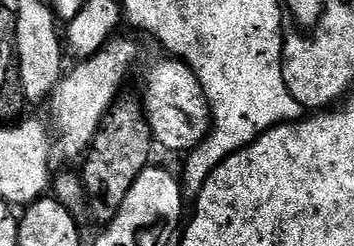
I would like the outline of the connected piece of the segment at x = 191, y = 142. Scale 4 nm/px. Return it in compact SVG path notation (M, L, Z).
M164 57L149 67L145 75L145 118L153 130L154 140L169 151L188 153L198 147L209 133L211 120L209 102L195 77L195 73L186 63L173 57Z

